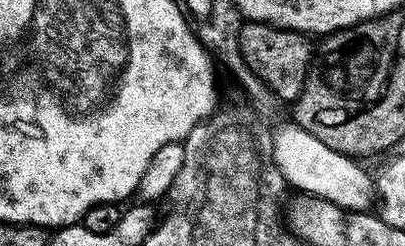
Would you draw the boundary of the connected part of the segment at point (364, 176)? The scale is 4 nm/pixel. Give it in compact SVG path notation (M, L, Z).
M288 122L281 129L273 132L273 158L277 168L283 174L286 185L290 189L298 188L301 194L318 196L324 200L335 202L341 208L351 212L364 212L375 204L375 180L360 168L356 159L331 150L315 134L307 134L296 122Z

